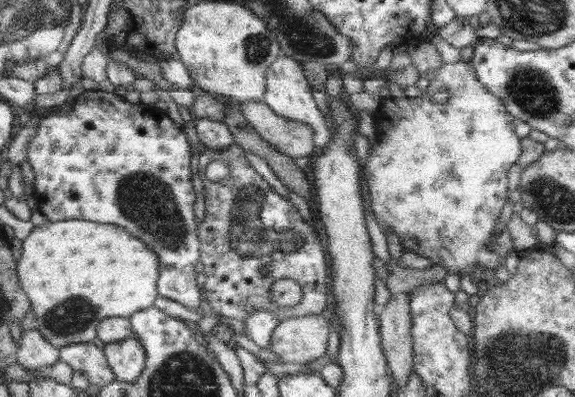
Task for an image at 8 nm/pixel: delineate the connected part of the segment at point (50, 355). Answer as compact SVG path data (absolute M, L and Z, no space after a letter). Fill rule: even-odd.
M39 326L22 330L18 344L18 364L27 370L43 368L59 362L60 348L43 337Z

